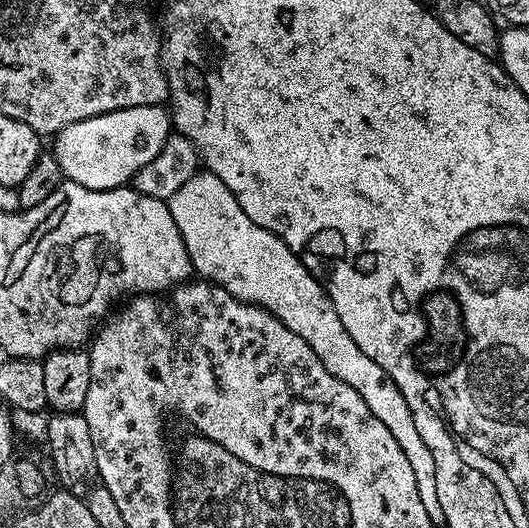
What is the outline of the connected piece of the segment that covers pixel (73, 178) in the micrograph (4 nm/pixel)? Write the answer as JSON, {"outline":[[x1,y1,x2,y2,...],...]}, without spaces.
{"outline":[[133,106,132,109,98,114,66,126,55,134,52,153,69,182,107,191,127,186,144,165,162,152,171,133,172,120,163,106]]}

